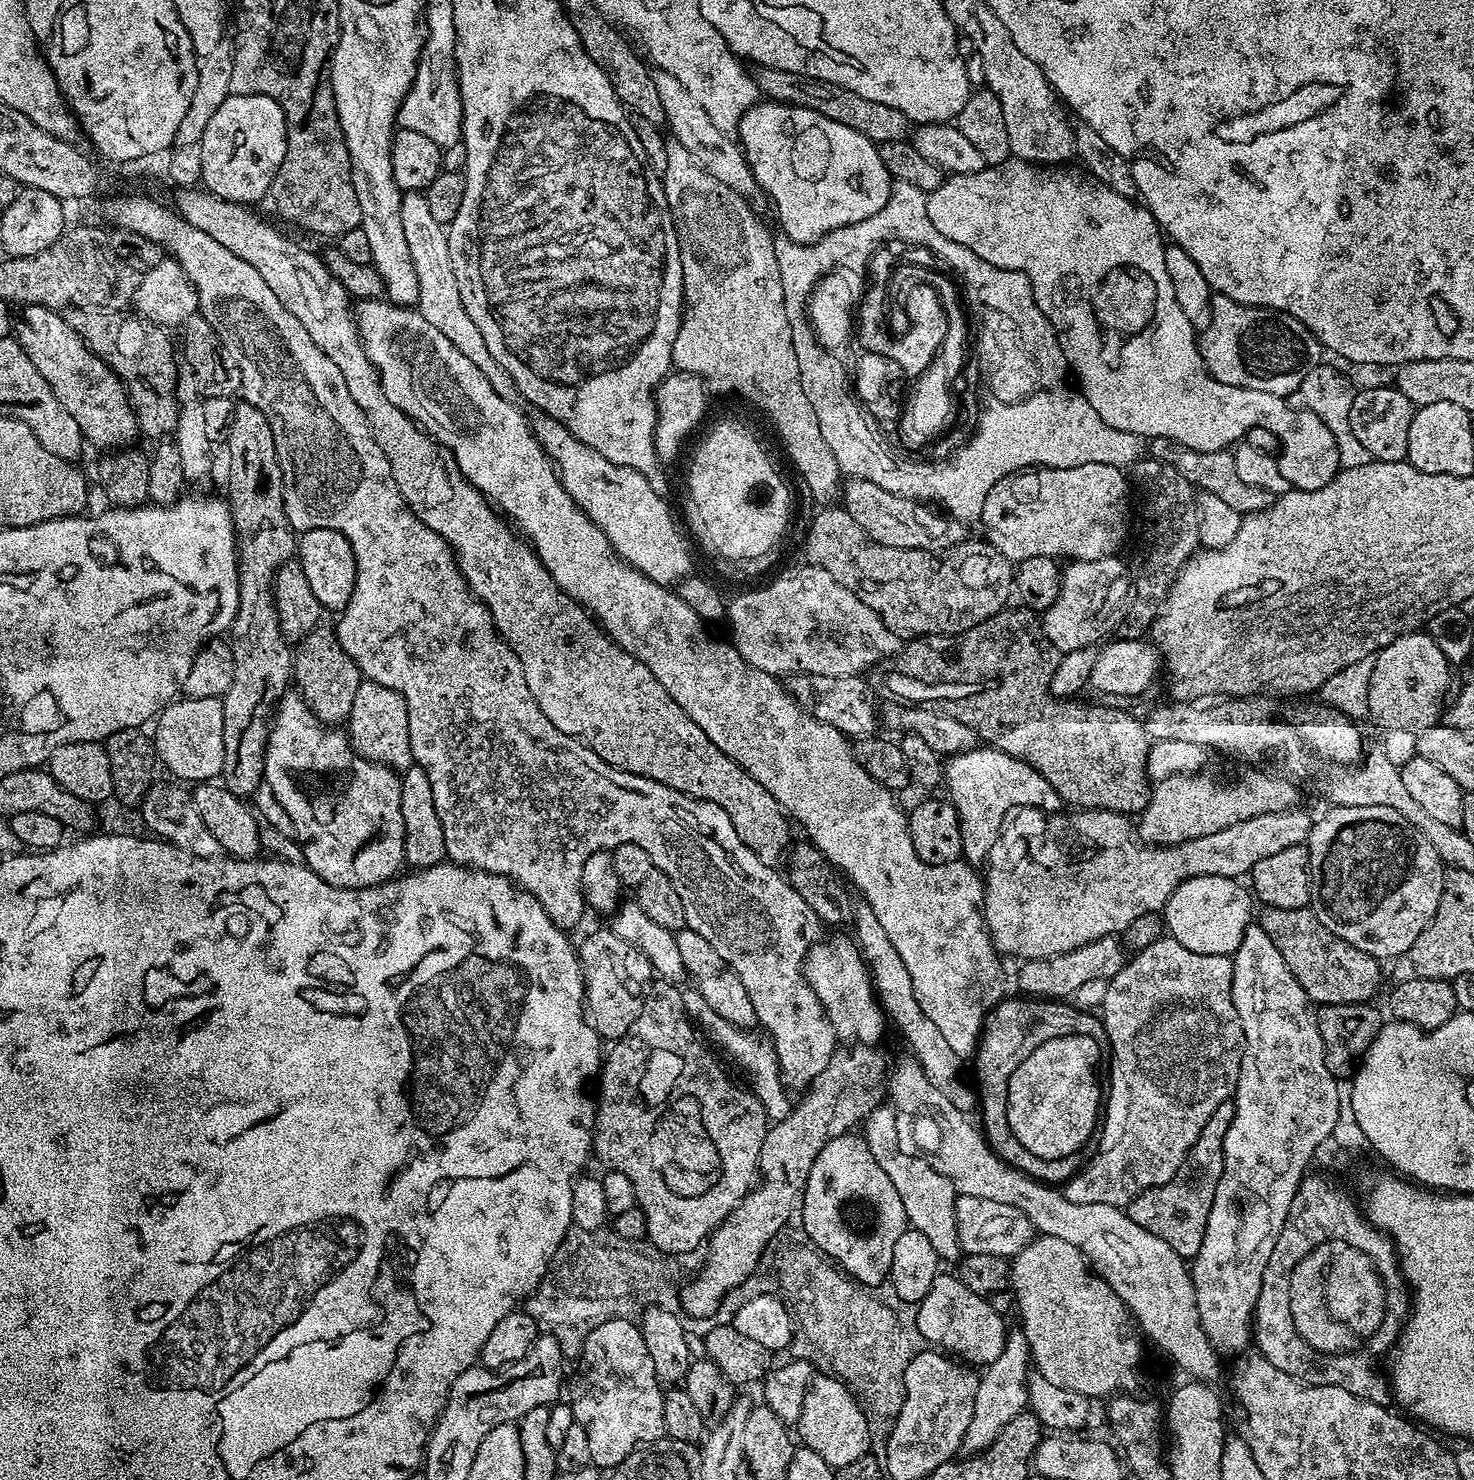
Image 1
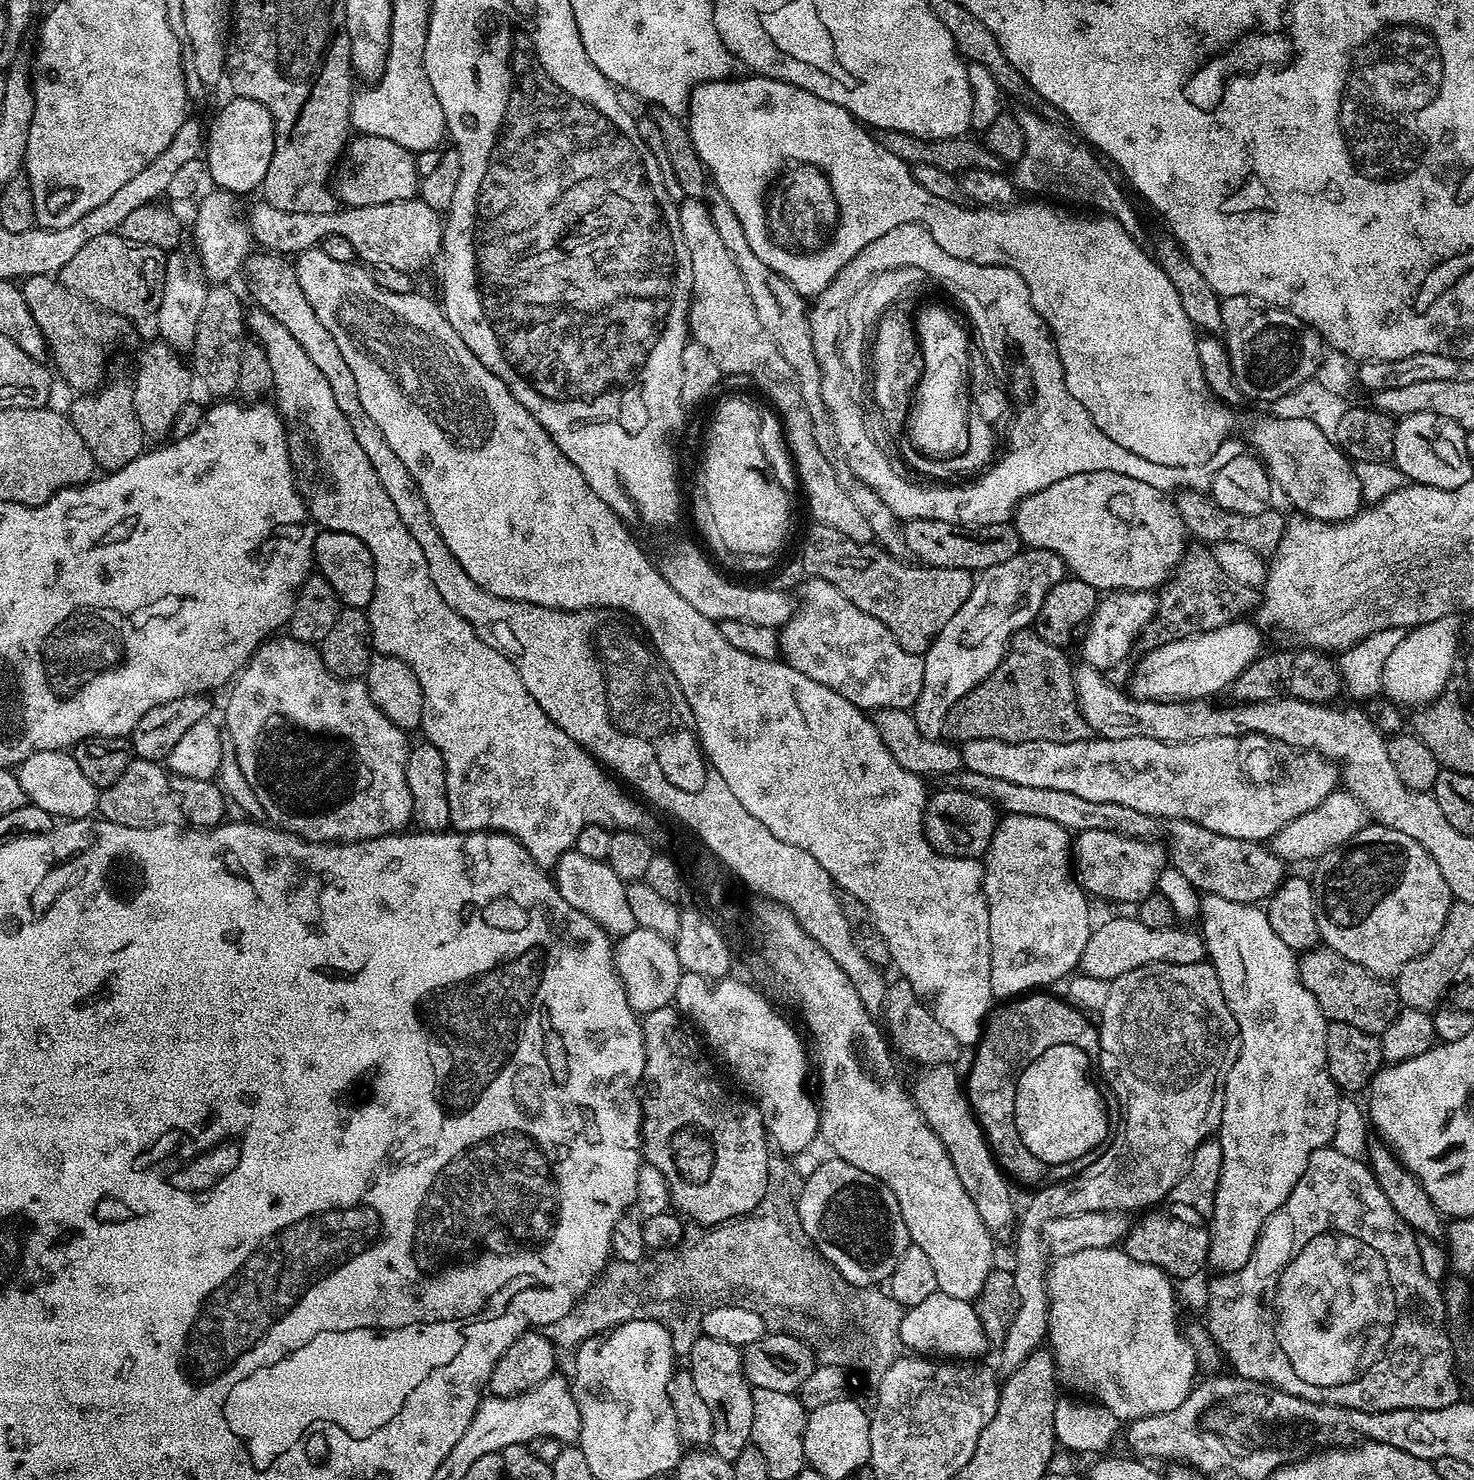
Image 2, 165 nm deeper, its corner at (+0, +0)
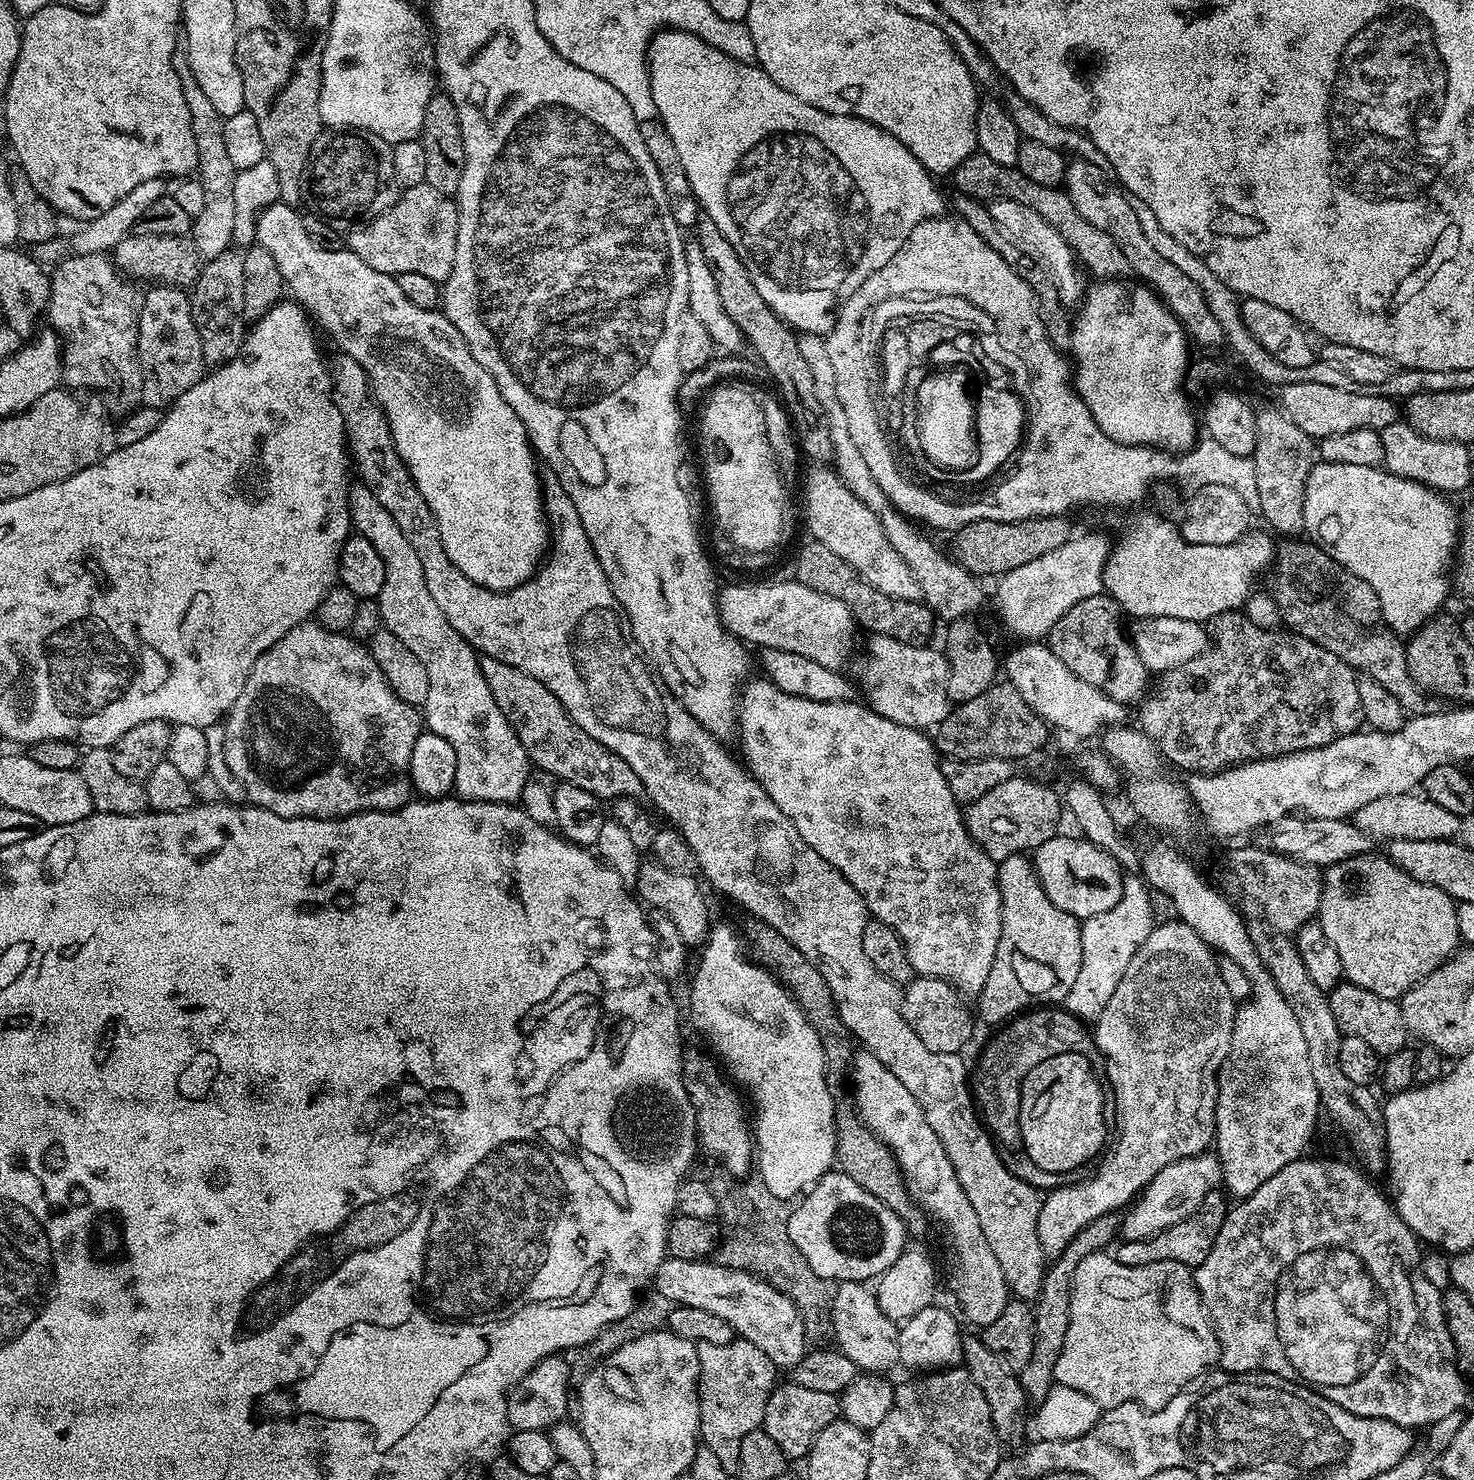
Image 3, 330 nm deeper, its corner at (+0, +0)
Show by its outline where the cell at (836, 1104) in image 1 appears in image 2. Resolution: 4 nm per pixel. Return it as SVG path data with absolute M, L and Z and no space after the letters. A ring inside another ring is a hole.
M896 978L896 981L888 984L888 992L884 995L883 1016L882 1024L890 1037L891 1047L899 1055L901 1052L906 1059L913 1060L916 1066L957 1063L956 1059L962 1052L961 1044L942 1027L938 1018L934 1018L931 1007L925 1003L920 993L913 990L909 980Z

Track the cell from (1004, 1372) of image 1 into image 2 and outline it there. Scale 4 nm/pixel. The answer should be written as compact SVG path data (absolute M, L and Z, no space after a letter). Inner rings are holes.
M1211 963L1190 966L1151 964L1138 970L1130 970L1130 974L1122 974L1122 978L1109 983L1108 997L1098 1013L1098 1027L1100 1072L1108 1083L1105 1085L1120 1103L1119 1111L1122 1113L1124 1129L1120 1128L1115 1133L1114 1139L1103 1149L1098 1160L1079 1175L1065 1178L1061 1184L1045 1183L1036 1190L1041 1192L1034 1193L1032 1201L1025 1208L1023 1205L1022 1215L1015 1229L1016 1265L1011 1265L1010 1268L1020 1305L1018 1314L1014 1314L1014 1322L1010 1322L1010 1330L1006 1330L1006 1338L998 1345L1000 1360L1008 1370L1018 1368L1022 1362L1026 1362L1031 1352L1041 1347L1048 1334L1050 1256L1042 1239L1046 1222L1086 1210L1132 1214L1135 1213L1135 1208L1151 1209L1180 1181L1180 1175L1188 1167L1188 1157L1192 1151L1203 1140L1220 1131L1224 1087L1230 1074L1230 1066L1234 1066L1234 1058L1238 1058L1240 1031L1238 1022L1234 1022L1234 1014L1230 1014L1230 1006L1222 994L1218 974L1212 969Z

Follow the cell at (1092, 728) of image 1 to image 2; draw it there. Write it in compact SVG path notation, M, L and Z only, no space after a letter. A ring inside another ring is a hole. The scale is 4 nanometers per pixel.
M1021 630L1012 637L1012 643L1008 646L1008 652L1001 664L983 680L976 688L970 690L962 697L962 706L958 710L950 710L944 719L943 735L952 742L977 740L978 738L994 738L1002 742L1072 742L1087 740L1092 731L1089 724L1080 714L1080 708L1076 703L1076 691L1072 685L1073 665L1068 665L1064 657L1064 648L1054 646L1042 638L1034 630ZM972 724L988 724L990 728L958 728L958 726L972 726Z

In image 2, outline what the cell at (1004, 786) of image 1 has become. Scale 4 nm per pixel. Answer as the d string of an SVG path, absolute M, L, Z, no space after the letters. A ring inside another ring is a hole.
M1008 814L997 823L988 851L982 857L984 897L990 914L990 990L993 997L1015 998L1028 994L1048 986L1044 984L1063 981L1079 969L1082 950L1086 950L1094 921L1084 889L1075 879L1068 880L1073 848L1073 837L1058 826L1058 822L1050 822L1050 818Z

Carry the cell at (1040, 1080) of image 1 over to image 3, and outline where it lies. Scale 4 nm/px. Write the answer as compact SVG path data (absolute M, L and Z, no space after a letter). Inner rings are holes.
M1067 1052L1066 1054L1054 1054L1054 1058L1046 1058L1046 1062L1038 1062L1038 1066L1034 1066L1034 1070L1030 1070L1030 1074L1026 1074L1026 1078L1020 1087L1019 1143L1022 1145L1023 1152L1030 1158L1030 1162L1034 1162L1034 1166L1038 1166L1042 1170L1046 1170L1047 1172L1053 1174L1065 1174L1064 1172L1072 1172L1075 1168L1082 1167L1087 1160L1093 1159L1092 1161L1095 1161L1097 1157L1105 1151L1104 1139L1106 1139L1107 1136L1109 1139L1110 1128L1109 1125L1108 1128L1104 1125L1104 1096L1106 1100L1106 1092L1105 1089L1103 1092L1100 1088L1103 1088L1102 1082L1094 1074L1094 1070L1090 1066L1090 1062L1086 1058L1082 1058L1082 1054L1074 1054L1073 1052Z

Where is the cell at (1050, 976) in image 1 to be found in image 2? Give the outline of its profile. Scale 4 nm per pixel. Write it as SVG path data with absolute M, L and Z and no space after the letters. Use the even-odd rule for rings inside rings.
M1135 915L1116 916L1104 925L1093 927L1090 938L1086 942L1086 950L1082 950L1079 971L1090 978L1113 981L1122 978L1122 974L1130 974L1130 970L1138 970L1151 964L1202 964L1208 960L1208 948L1204 945L1204 937L1199 931L1191 932L1188 926L1173 926L1168 929L1150 929Z

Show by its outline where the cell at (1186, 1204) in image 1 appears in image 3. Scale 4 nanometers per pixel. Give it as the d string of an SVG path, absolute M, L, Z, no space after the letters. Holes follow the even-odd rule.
M1217 1190L1206 1194L1206 1198L1202 1198L1202 1206L1198 1206L1198 1210L1190 1214L1190 1218L1162 1230L1162 1234L1152 1236L1149 1240L1124 1240L1117 1243L1115 1245L1117 1248L1114 1248L1116 1260L1122 1262L1122 1266L1131 1268L1146 1266L1150 1262L1169 1260L1170 1262L1182 1262L1186 1267L1195 1270L1202 1262L1206 1262L1206 1254L1210 1254L1214 1246L1218 1238L1218 1230L1222 1230L1222 1222L1226 1218L1229 1207L1229 1197L1223 1191Z

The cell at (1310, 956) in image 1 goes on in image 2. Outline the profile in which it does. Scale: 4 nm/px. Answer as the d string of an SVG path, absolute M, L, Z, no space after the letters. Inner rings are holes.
M1323 946L1311 948L1299 957L1298 963L1302 986L1314 994L1322 1014L1331 1022L1346 1022L1379 1036L1402 1010L1396 989L1389 981L1370 974L1370 970L1358 966L1358 962L1350 962L1350 958L1342 958L1342 954L1334 950Z

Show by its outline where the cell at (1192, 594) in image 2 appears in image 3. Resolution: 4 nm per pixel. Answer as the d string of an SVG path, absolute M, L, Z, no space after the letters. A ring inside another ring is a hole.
M1243 611L1223 612L1211 621L1214 643L1208 651L1186 662L1186 666L1163 673L1156 696L1148 694L1139 701L1138 727L1155 742L1169 765L1177 764L1190 774L1211 774L1250 760L1321 748L1346 734L1361 731L1365 719L1362 698L1358 698L1356 669L1313 640L1280 631L1259 628Z

